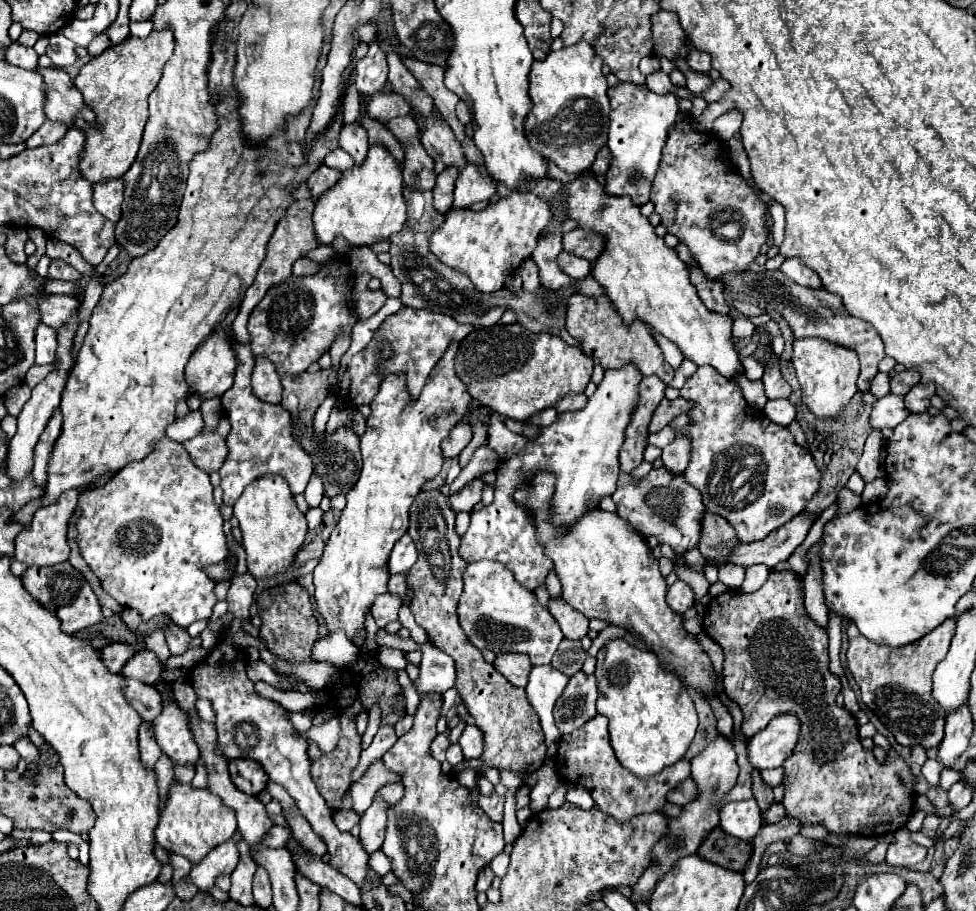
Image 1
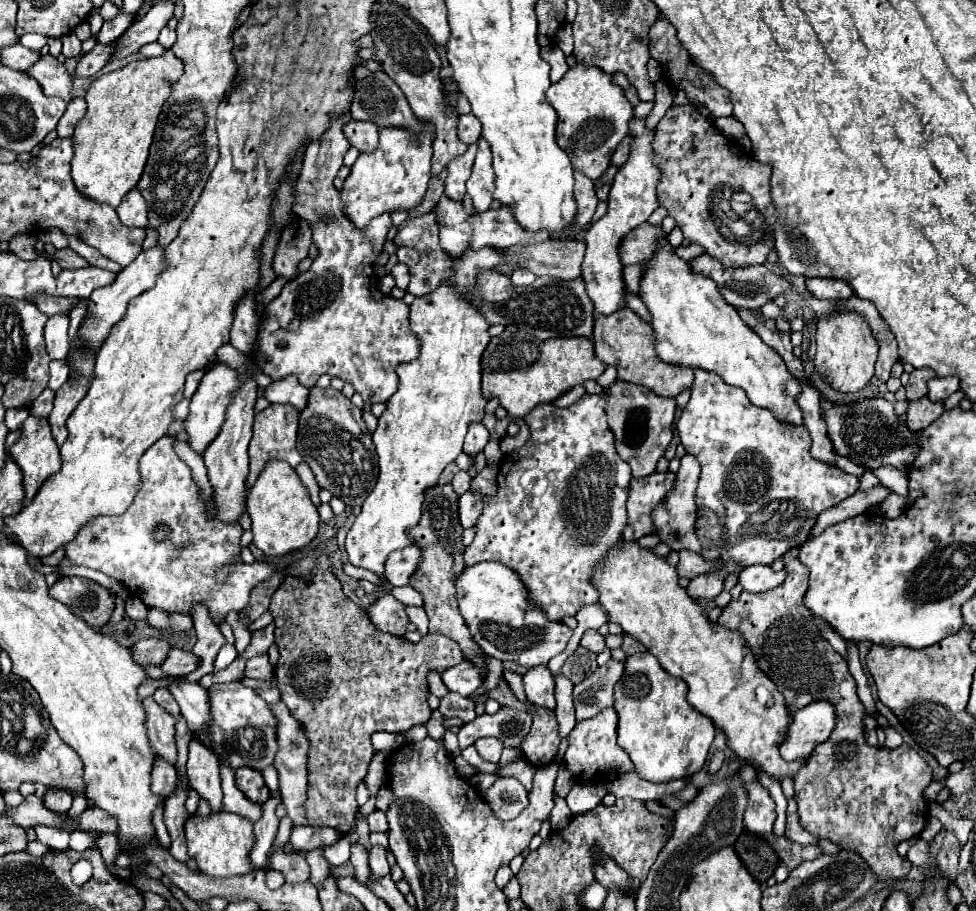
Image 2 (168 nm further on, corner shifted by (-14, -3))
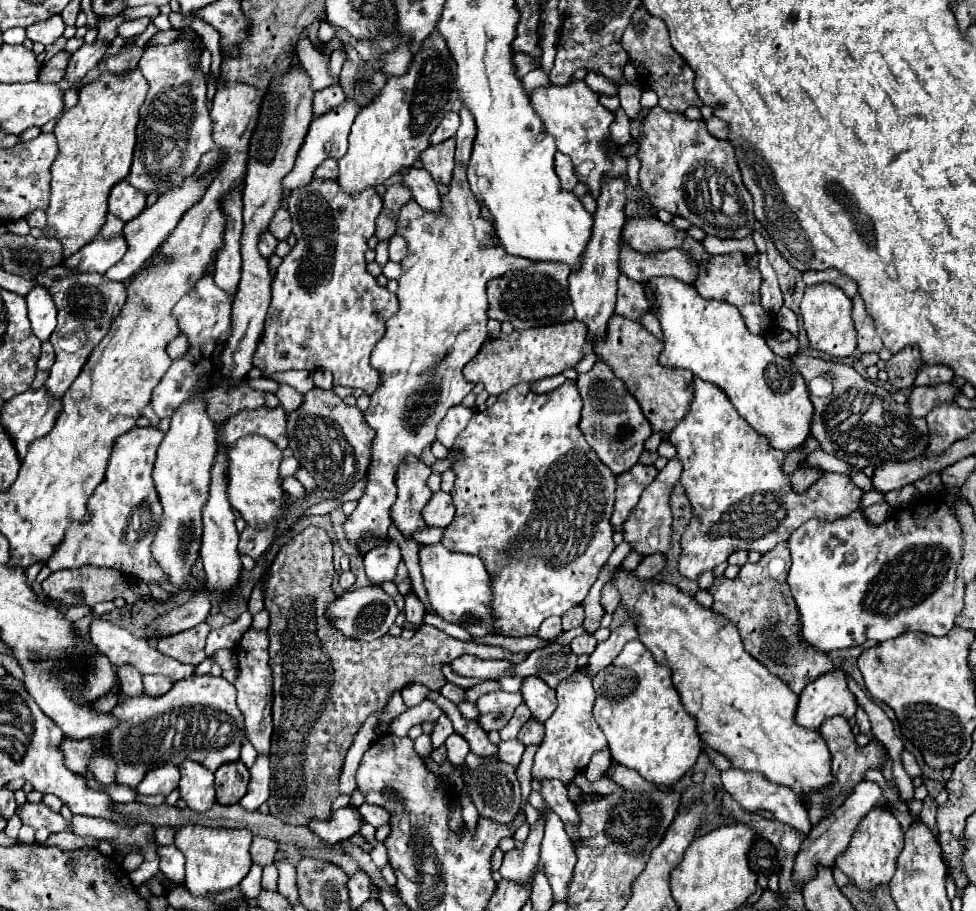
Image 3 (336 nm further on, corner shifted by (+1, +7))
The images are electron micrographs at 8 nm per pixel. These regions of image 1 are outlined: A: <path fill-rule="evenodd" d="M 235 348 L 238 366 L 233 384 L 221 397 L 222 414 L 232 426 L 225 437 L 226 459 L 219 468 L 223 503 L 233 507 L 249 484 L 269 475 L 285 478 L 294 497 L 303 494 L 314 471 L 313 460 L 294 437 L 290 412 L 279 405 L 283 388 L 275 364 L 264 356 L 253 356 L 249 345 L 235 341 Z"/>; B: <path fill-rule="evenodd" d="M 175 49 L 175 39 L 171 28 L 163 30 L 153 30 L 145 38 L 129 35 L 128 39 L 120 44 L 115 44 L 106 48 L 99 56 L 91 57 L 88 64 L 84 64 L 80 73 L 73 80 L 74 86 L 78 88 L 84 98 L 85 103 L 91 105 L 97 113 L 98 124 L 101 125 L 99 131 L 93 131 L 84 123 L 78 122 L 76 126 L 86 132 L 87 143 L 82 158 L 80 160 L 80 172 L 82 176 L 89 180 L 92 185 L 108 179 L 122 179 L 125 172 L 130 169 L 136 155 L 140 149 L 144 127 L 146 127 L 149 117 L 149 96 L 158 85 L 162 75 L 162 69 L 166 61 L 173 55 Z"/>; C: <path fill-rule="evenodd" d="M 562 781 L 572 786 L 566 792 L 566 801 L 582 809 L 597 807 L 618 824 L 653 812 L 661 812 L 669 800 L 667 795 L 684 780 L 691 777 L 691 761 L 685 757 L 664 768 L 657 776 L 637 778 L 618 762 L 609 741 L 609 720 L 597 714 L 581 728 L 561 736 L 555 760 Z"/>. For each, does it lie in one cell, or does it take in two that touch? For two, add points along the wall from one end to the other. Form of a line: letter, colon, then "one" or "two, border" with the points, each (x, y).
A: two, border (255, 356), (250, 377), (251, 389), (260, 399), (278, 405)
B: one
C: two, border (572, 785), (581, 785), (589, 793), (595, 806)

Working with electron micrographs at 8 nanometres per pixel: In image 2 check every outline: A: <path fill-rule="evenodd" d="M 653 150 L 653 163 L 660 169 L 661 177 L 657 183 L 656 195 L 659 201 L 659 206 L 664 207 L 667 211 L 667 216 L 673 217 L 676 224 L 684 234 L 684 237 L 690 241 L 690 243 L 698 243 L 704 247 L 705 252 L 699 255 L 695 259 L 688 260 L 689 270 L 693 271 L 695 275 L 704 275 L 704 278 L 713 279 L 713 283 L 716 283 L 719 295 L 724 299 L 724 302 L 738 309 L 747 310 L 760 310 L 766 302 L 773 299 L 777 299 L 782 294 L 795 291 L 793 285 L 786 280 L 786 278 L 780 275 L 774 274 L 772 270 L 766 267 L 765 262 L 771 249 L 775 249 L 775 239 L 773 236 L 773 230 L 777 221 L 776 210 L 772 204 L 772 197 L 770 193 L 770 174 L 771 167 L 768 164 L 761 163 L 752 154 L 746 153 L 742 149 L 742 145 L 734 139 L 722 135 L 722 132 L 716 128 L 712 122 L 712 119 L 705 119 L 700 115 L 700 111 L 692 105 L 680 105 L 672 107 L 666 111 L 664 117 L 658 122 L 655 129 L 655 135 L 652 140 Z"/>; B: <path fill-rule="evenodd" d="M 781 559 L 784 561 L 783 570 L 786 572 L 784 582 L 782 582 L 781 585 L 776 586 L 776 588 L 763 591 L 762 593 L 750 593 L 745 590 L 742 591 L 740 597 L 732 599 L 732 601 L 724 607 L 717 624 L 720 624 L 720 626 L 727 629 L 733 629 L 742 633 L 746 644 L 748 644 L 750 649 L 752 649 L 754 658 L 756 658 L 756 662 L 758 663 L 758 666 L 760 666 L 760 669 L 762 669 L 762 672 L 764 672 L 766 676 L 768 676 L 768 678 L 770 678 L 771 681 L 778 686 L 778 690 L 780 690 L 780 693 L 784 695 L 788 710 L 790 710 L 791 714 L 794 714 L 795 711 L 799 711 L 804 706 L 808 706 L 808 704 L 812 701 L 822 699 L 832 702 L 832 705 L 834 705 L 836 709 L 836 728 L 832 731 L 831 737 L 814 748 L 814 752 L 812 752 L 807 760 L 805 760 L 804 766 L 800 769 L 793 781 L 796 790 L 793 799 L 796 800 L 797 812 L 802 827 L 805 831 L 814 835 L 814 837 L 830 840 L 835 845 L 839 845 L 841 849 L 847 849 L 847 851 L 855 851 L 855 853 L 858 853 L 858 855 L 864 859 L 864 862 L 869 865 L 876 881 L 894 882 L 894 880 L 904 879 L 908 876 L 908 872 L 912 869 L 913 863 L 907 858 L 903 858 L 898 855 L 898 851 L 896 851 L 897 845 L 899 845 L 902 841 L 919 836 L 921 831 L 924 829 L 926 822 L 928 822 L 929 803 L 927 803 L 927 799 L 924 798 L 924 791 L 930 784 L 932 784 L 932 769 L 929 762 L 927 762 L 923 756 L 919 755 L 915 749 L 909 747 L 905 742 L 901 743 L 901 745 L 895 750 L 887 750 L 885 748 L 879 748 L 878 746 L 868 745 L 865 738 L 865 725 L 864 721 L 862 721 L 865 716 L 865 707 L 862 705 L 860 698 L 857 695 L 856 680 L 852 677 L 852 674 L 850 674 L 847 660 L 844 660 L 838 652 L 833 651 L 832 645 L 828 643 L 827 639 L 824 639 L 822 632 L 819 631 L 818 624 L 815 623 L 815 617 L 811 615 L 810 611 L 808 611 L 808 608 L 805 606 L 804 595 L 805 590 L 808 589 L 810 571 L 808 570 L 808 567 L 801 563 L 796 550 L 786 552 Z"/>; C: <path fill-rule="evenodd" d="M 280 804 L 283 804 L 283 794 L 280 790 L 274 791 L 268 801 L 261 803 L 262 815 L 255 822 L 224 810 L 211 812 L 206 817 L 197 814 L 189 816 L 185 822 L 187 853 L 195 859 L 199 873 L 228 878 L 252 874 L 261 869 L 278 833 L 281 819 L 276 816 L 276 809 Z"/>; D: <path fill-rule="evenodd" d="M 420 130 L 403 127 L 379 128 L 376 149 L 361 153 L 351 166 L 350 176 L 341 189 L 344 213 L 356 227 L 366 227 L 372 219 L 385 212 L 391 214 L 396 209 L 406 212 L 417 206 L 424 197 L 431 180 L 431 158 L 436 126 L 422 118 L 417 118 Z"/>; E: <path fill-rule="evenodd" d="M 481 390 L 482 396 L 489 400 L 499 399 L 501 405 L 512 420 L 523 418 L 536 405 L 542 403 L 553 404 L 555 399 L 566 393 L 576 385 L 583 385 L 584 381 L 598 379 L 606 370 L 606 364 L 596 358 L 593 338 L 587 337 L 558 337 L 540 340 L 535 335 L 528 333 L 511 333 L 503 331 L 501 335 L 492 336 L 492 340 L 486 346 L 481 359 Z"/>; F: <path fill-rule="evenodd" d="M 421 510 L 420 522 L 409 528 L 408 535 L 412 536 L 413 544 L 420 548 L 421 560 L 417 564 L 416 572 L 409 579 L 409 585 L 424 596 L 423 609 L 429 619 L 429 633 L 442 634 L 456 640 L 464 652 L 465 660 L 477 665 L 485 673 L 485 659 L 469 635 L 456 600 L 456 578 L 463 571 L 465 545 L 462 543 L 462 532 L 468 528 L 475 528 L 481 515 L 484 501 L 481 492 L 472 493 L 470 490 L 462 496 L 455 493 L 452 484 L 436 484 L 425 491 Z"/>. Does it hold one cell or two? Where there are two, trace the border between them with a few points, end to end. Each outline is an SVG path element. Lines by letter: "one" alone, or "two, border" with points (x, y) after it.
A: two, border (705, 252), (717, 258), (725, 266), (764, 264)
B: one
C: two, border (253, 822), (252, 830), (256, 838), (254, 846), (250, 851), (250, 861), (256, 869)
D: one
E: one
F: two, border (459, 496), (457, 499), (457, 517), (463, 529)

